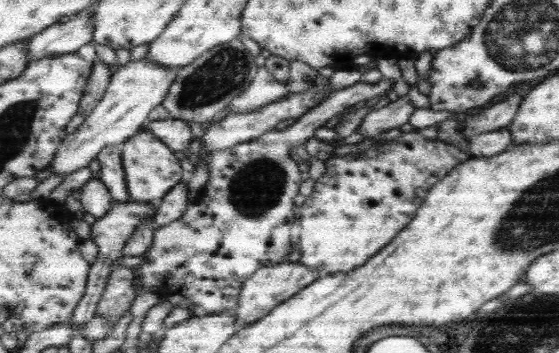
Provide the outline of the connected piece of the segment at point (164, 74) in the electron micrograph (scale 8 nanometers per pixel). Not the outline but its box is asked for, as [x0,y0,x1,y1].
[46,58,174,176]

